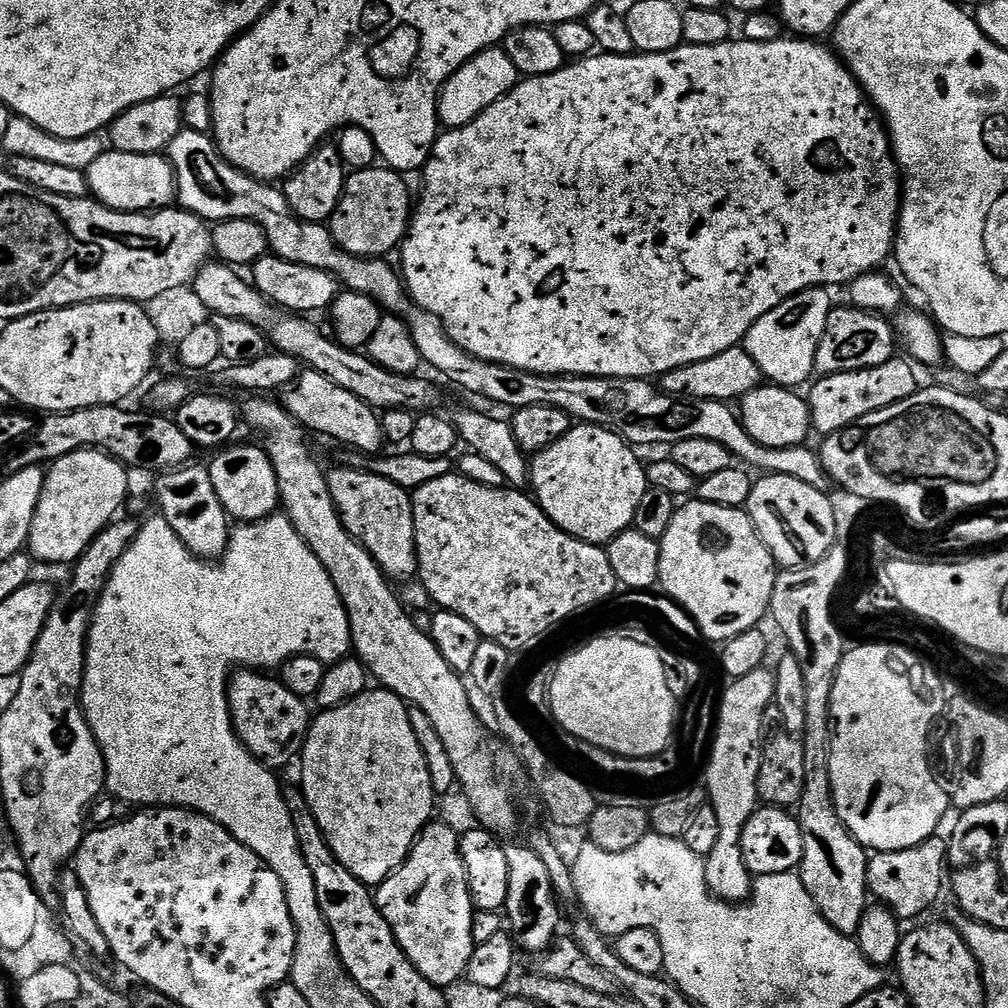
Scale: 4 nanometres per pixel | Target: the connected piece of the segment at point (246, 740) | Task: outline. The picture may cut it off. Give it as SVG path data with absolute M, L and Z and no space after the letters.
M236 670L228 681L228 709L232 711L232 729L265 768L281 770L304 751L310 715L305 697L295 696L279 678L256 670Z

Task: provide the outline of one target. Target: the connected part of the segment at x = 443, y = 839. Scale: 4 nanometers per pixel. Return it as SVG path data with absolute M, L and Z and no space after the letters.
M430 822L420 831L402 867L375 889L376 905L390 922L394 938L410 962L431 984L449 986L468 971L472 957L472 899L466 866L460 853L459 831Z

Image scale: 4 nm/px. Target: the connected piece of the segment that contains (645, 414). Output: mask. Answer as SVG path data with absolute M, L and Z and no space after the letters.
M181 129L166 150L167 159L170 160L176 174L177 203L183 211L192 212L201 220L217 224L222 221L252 220L263 227L267 236L269 251L284 261L295 262L298 265L311 266L321 269L335 276L341 285L351 292L362 293L377 301L387 315L397 316L403 324L408 326L414 338L414 346L418 346L418 354L425 365L428 364L436 372L441 372L452 384L457 384L464 392L473 392L492 404L505 404L509 410L525 408L526 406L554 406L554 410L562 410L571 416L573 421L582 424L596 424L599 428L609 428L616 432L623 440L633 446L639 444L665 444L671 446L678 442L686 442L690 438L706 438L710 442L718 442L718 446L726 446L726 450L737 461L743 462L749 469L757 470L764 474L777 476L789 476L798 478L798 482L806 482L806 486L814 486L821 490L829 487L828 475L819 455L812 452L808 446L799 448L764 448L750 434L746 434L744 425L741 424L739 415L732 412L727 403L722 400L682 400L679 396L667 396L661 392L655 383L648 380L635 380L634 378L614 378L613 376L547 376L546 374L534 374L526 370L518 370L510 366L502 366L486 362L477 356L470 355L462 350L451 338L445 334L440 319L426 310L417 308L412 297L408 295L408 289L404 286L401 273L395 267L387 263L387 259L379 257L363 257L349 254L333 242L332 231L327 225L305 224L292 214L288 199L283 191L268 182L261 182L252 176L239 171L223 155L216 145L215 139L209 134L200 131Z

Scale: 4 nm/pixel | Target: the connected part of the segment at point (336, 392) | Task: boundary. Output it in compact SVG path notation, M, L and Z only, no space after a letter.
M311 370L301 371L294 386L289 387L283 396L284 408L309 433L321 432L340 444L348 444L344 446L349 449L365 454L379 453L383 449L380 447L385 447L384 429L377 409L363 404L350 394L350 390L342 390L342 386L330 382L330 378Z

